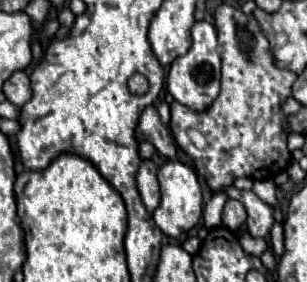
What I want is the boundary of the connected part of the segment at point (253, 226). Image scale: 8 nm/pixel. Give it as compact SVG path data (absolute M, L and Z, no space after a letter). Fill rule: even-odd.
M234 186L222 188L222 192L226 192L230 198L236 198L244 204L246 212L248 212L248 232L254 238L266 238L272 224L274 224L274 208L266 202L262 202L252 190L238 190Z

